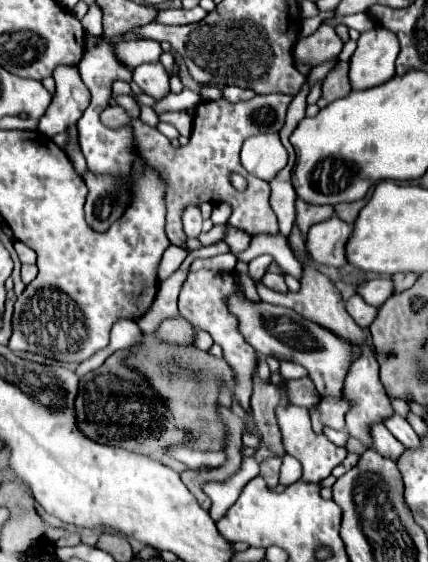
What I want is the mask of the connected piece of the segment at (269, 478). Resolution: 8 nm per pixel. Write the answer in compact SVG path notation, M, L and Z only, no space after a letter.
M270 455L270 457L266 457L266 459L260 463L260 475L266 479L266 483L268 483L270 487L276 487L276 485L278 485L280 463L282 463L282 459L276 457L276 455Z

